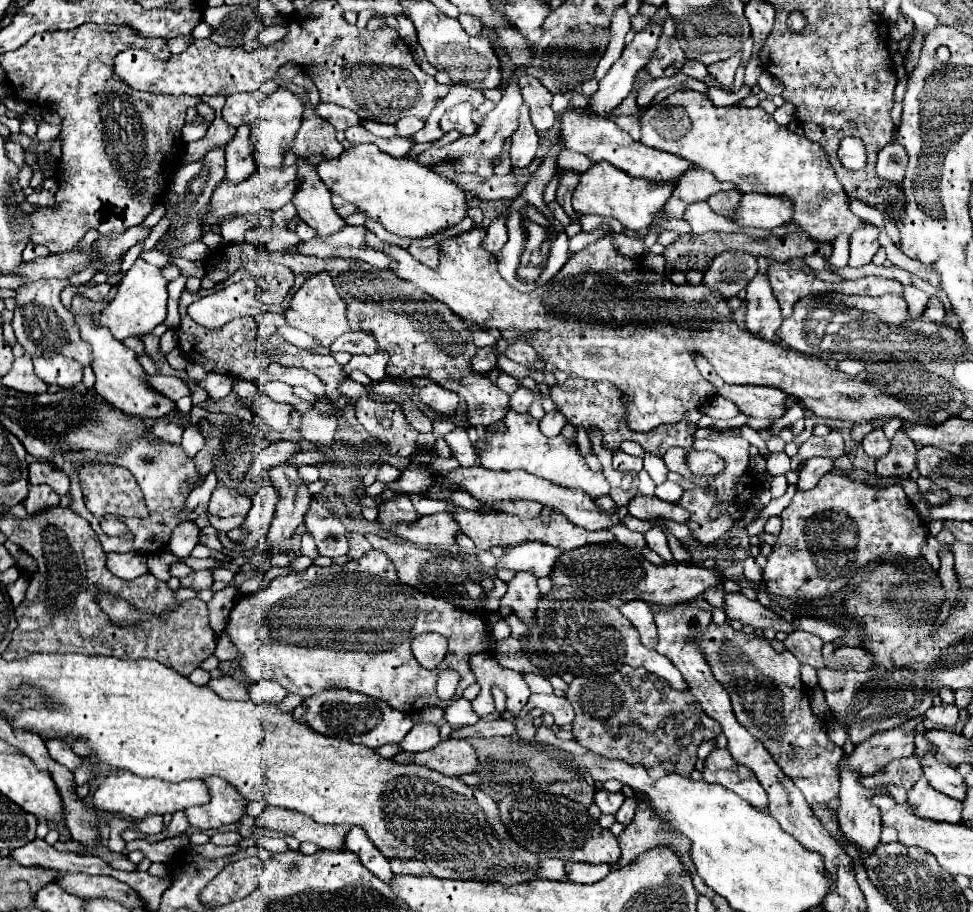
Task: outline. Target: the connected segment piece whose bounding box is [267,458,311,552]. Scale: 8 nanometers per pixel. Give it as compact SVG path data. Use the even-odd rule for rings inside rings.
M289 460L275 464L269 468L269 480L281 494L277 504L277 514L273 518L267 540L271 546L281 546L283 550L291 550L291 536L299 524L303 524L305 514L309 510L311 494L305 482L297 474L297 466Z

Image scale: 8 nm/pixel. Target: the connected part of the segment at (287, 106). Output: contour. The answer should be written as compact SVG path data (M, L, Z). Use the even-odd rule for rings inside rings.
M279 88L273 94L269 94L259 104L259 116L250 125L251 142L255 146L255 160L259 166L277 168L283 162L283 144L293 140L299 126L303 122L303 102L297 94L293 94L287 88Z

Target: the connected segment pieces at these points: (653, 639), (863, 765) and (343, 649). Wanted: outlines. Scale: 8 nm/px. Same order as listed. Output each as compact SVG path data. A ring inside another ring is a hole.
M629 600L619 610L639 630L641 644L647 646L647 648L655 648L655 644L657 644L657 628L653 624L653 612L651 612L649 604L643 602L643 600Z
M919 716L919 720L907 720L905 724L893 728L893 730L887 730L887 732L881 732L873 738L869 738L865 744L859 744L853 754L845 756L841 762L839 762L839 768L849 768L861 776L873 776L877 774L879 770L883 770L889 762L893 760L899 760L899 758L909 758L913 756L915 752L915 744L913 744L913 736L915 736L915 726L921 722L923 718Z
M369 550L363 558L349 560L341 566L311 564L307 570L299 574L277 576L257 594L239 596L229 612L229 622L223 628L223 634L229 636L229 640L237 648L237 664L243 670L247 682L257 684L261 680L273 680L281 684L285 690L301 694L305 698L329 688L349 688L353 692L361 692L377 700L383 700L391 708L397 708L399 712L415 714L425 706L447 708L453 702L441 700L435 688L441 670L455 670L459 672L461 680L453 698L461 698L463 690L475 682L475 676L469 672L467 658L473 652L485 650L483 644L483 636L487 632L485 622L479 616L461 612L449 602L421 594L409 586L399 586L395 566L391 568L389 566L391 564L383 552ZM375 608L379 608L377 618L383 618L383 622L375 622ZM349 610L357 610L361 616L349 616ZM423 632L439 632L449 640L447 656L435 670L423 668L411 652L413 638Z

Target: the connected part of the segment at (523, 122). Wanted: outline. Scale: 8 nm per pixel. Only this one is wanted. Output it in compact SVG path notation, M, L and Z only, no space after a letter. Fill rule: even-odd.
M523 102L523 106L519 108L519 128L511 136L511 150L509 150L511 164L529 166L531 160L535 158L537 144L539 144L539 134L535 130L535 126L531 124L529 106L527 106L527 102Z

